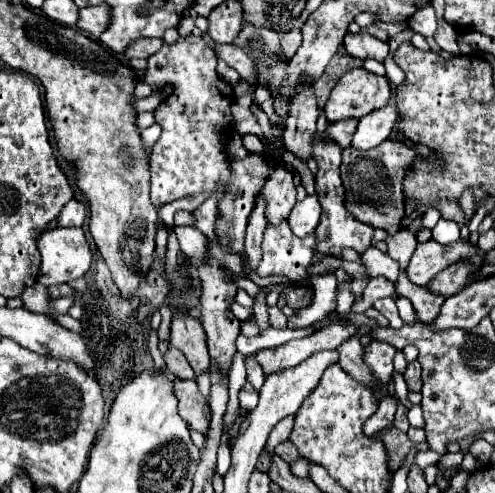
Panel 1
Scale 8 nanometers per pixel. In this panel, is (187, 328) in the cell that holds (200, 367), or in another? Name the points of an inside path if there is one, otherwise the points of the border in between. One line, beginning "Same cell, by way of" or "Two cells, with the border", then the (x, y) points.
Same cell, by way of (198, 347)

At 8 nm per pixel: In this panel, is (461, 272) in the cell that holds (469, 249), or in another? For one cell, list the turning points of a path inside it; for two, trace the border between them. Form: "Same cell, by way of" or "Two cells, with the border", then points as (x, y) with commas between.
Two cells, with the border (428, 287), (438, 272), (452, 264), (456, 264), (456, 262), (463, 261)

